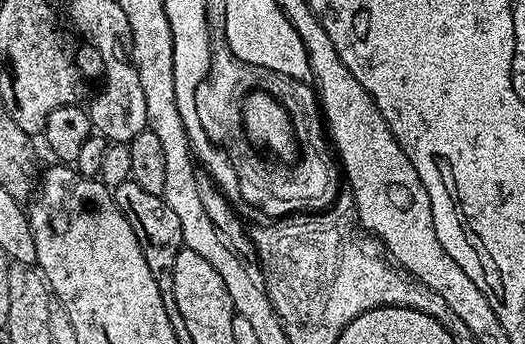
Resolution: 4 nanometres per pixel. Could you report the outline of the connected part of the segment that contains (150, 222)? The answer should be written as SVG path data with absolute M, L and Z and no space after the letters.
M132 181L112 188L113 200L117 208L127 217L127 225L139 241L139 249L143 249L143 261L147 261L147 269L151 269L151 277L159 285L159 293L163 297L163 309L167 309L167 321L175 325L180 324L179 304L175 301L175 257L181 252L183 246L183 229L179 229L179 217L167 201L155 193L146 193L139 189Z

